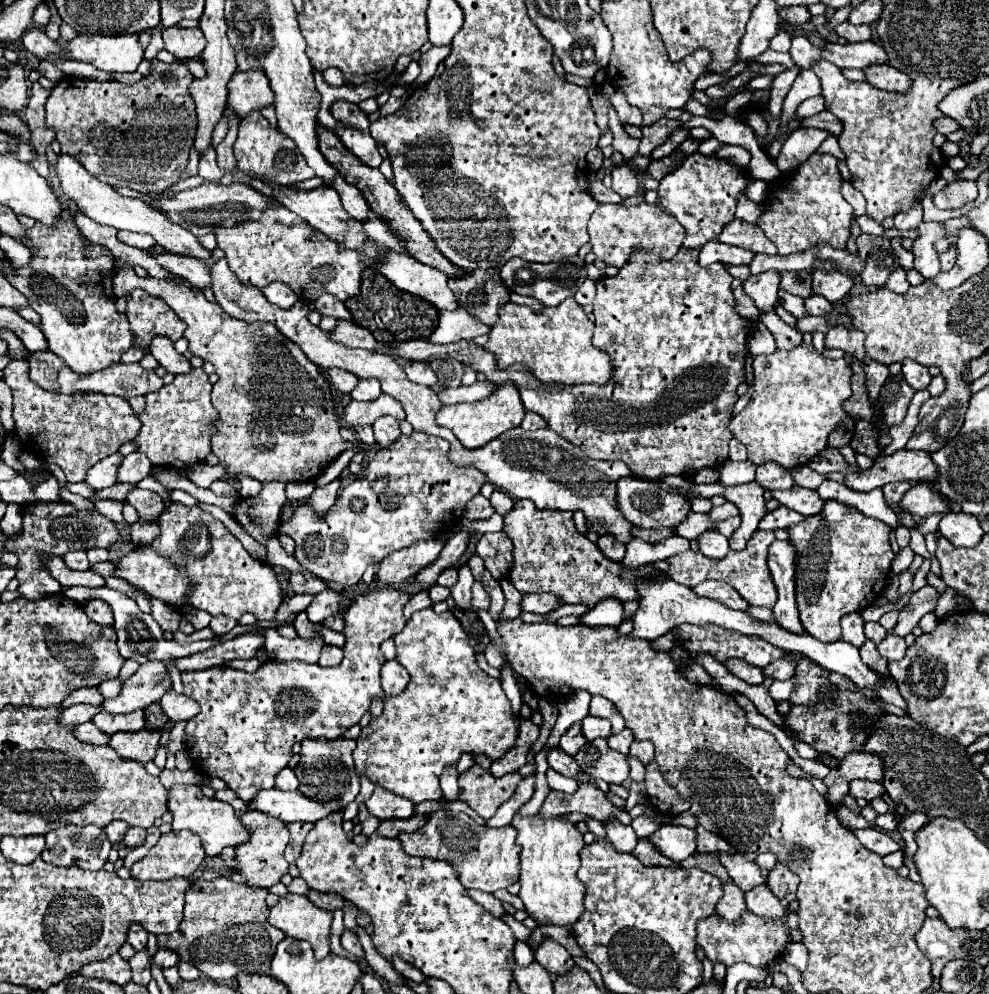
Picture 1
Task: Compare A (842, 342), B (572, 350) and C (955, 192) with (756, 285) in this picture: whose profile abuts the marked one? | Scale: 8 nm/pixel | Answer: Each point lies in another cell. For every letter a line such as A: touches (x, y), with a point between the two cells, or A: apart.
A: apart
B: apart
C: apart

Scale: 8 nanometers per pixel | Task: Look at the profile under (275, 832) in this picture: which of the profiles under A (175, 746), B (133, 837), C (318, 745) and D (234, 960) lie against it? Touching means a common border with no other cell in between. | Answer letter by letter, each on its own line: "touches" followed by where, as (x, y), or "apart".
A: apart
B: apart
C: apart
D: touches (256, 886)

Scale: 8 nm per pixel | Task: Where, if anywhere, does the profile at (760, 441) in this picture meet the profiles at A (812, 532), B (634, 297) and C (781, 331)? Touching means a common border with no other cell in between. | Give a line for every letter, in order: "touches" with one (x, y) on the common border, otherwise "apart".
A: apart
B: touches (728, 427)
C: touches (789, 348)

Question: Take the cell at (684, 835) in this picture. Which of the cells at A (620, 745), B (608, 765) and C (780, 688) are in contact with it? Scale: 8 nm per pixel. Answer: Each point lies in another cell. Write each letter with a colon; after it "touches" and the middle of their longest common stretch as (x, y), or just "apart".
A: apart
B: apart
C: apart

